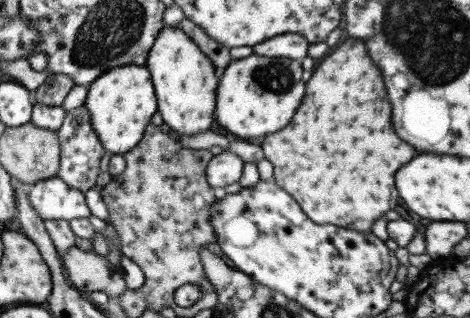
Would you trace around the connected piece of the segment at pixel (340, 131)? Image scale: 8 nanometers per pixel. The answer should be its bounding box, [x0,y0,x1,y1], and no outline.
[257,37,414,233]

